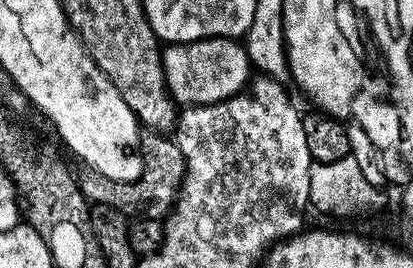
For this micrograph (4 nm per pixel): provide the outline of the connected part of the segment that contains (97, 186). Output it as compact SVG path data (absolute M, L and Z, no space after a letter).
M144 133L140 136L140 156L143 157L143 172L134 182L113 181L97 171L86 169L78 177L78 186L85 202L92 205L110 205L129 217L163 220L172 210L180 185L184 182L184 158L175 138L162 133Z

